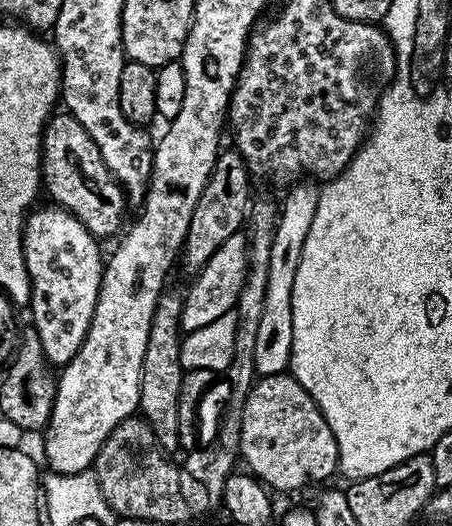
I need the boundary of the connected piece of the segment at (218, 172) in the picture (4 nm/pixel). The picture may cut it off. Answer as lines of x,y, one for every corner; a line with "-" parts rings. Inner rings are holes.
236,149
222,150
217,156
203,193
199,193
195,213
191,213
191,225
187,229
185,244
181,247
179,267
186,271
186,276
192,277
202,271
207,261
215,257
215,249
219,249
219,245
223,245
227,237
238,234
246,226
251,206
249,182
249,167
243,156

